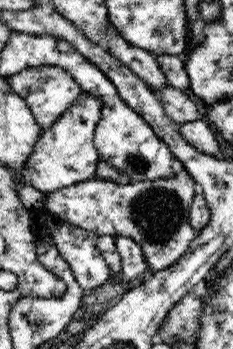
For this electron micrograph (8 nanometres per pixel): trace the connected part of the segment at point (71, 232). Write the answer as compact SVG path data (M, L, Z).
M46 207L32 208L27 211L27 215L31 220L31 226L34 227L35 241L40 241L40 237L50 237L51 241L55 242L55 245L59 248L59 253L62 253L64 261L71 266L71 272L80 287L86 291L95 291L110 281L112 273L103 253L100 253L97 248L97 237L99 235L72 225L68 220L63 220L50 212Z

